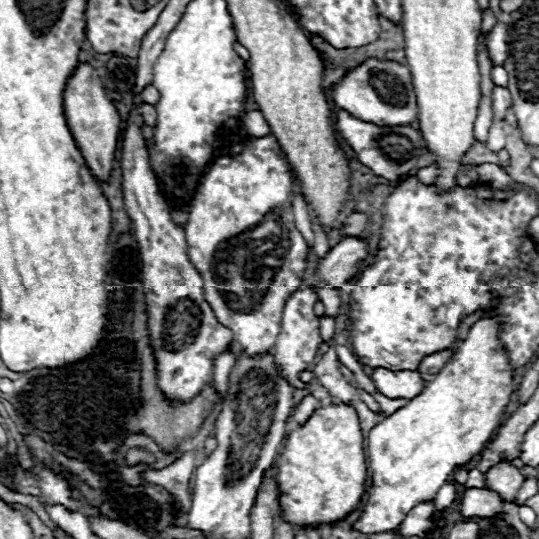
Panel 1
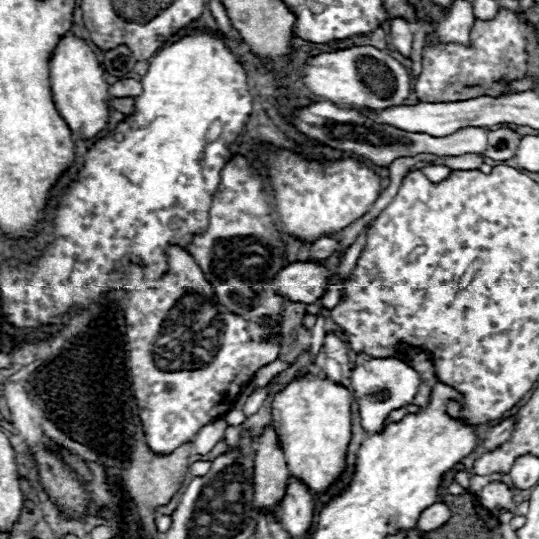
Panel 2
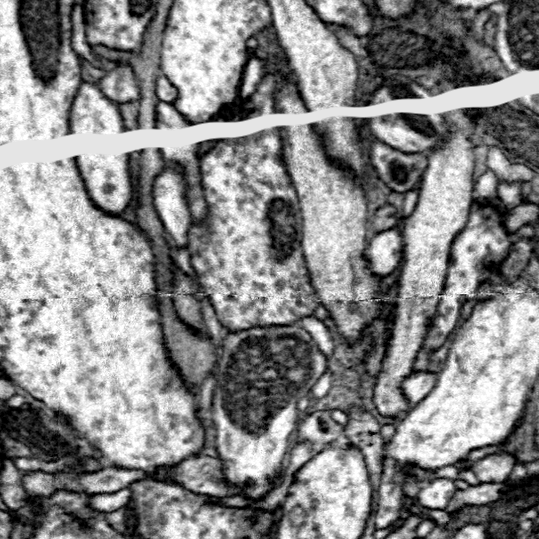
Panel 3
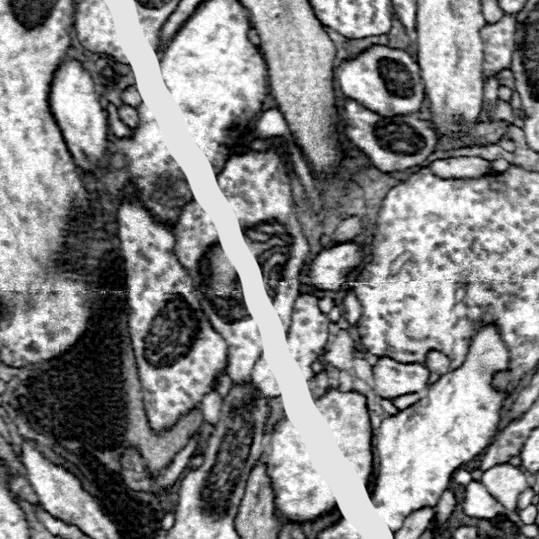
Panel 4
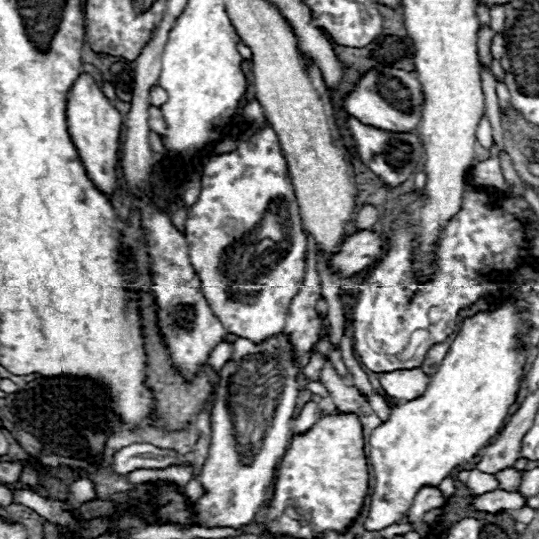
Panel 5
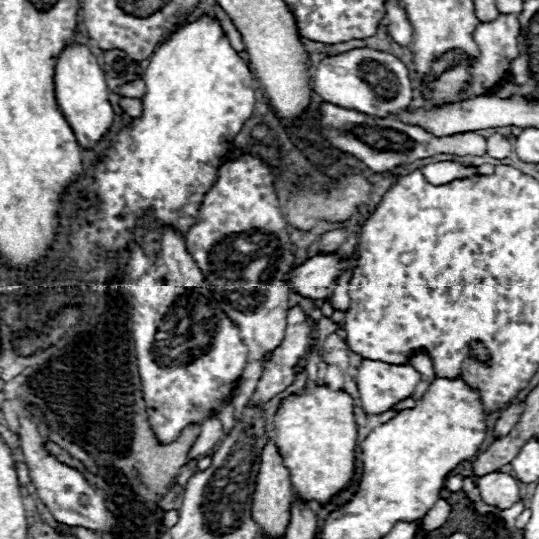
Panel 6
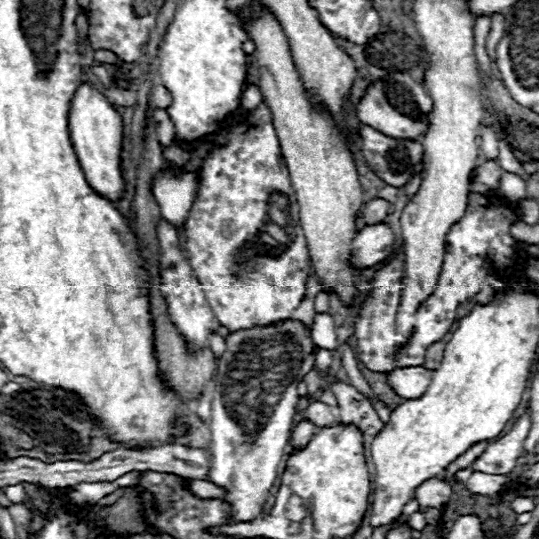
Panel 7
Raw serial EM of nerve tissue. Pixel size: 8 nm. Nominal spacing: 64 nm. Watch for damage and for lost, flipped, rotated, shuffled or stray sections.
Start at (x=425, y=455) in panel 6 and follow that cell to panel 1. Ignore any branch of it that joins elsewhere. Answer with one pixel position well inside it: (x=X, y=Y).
(x=411, y=455)

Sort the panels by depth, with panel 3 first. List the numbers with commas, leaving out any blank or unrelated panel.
3, 7, 5, 1, 4, 6, 2

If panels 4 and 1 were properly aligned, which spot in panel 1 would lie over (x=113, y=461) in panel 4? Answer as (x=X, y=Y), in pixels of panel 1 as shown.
(x=118, y=458)

